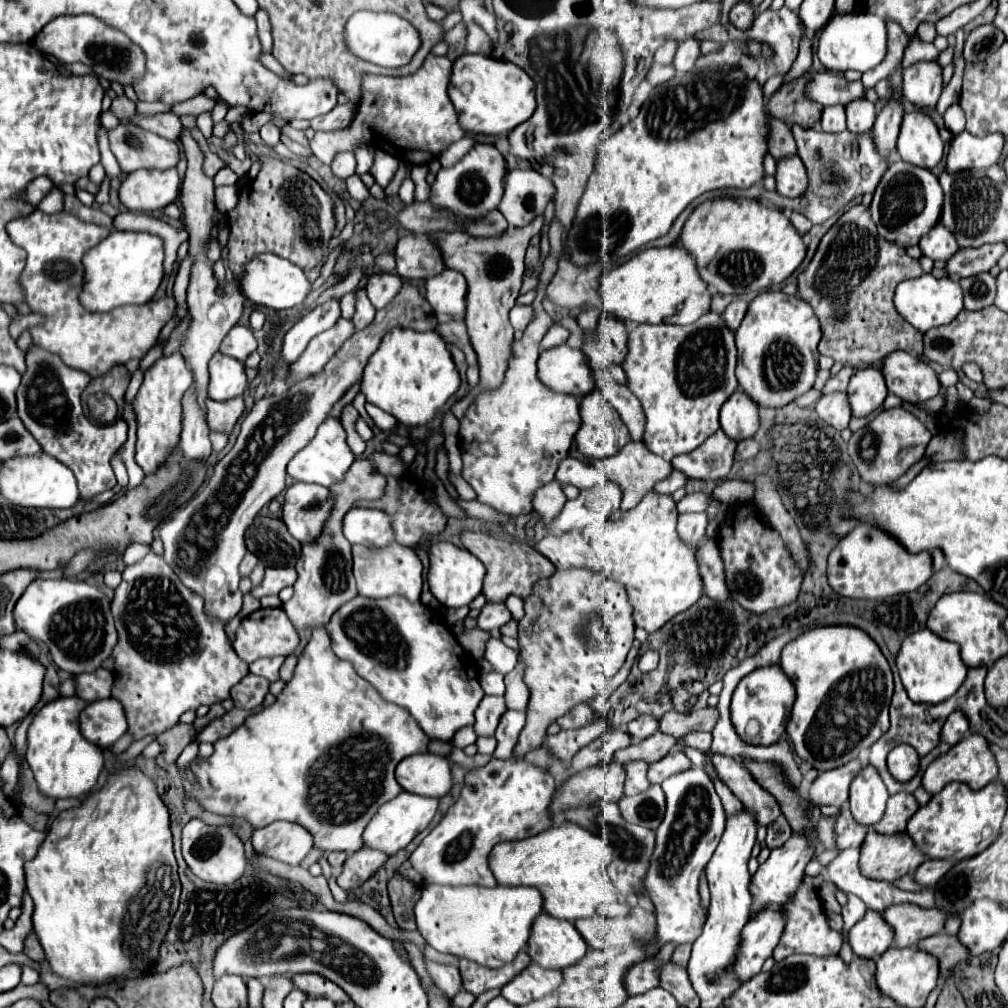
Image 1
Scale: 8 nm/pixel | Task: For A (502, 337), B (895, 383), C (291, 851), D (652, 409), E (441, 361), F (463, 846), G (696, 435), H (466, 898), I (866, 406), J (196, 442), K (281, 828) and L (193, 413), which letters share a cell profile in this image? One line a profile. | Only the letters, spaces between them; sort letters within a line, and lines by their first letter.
A
B
C K
D G
E
F
H
I
J L

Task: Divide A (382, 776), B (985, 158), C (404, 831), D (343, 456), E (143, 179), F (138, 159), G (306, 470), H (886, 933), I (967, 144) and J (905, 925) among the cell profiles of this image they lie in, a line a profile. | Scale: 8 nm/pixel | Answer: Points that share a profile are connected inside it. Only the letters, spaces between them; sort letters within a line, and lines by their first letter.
A
B I
C
D G
E
F
H
J

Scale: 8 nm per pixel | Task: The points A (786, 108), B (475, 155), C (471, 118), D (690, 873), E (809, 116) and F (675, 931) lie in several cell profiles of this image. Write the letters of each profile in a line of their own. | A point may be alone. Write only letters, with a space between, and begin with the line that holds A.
A E
B
C
D F

